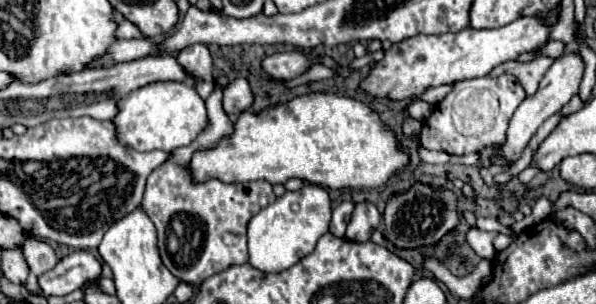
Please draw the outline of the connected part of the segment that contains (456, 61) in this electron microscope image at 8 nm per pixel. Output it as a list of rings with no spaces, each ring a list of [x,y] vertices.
[[[521,16],[507,26],[493,30],[467,28],[457,34],[419,34],[411,40],[393,44],[385,52],[385,58],[375,64],[371,74],[365,78],[363,88],[373,96],[387,96],[391,100],[411,100],[431,86],[485,76],[491,68],[507,60],[515,60],[521,52],[529,52],[543,46],[545,40],[549,40],[551,28],[553,26],[547,24],[547,20],[541,16]]]

